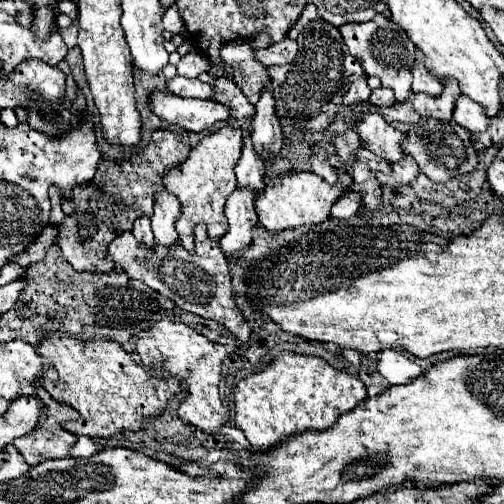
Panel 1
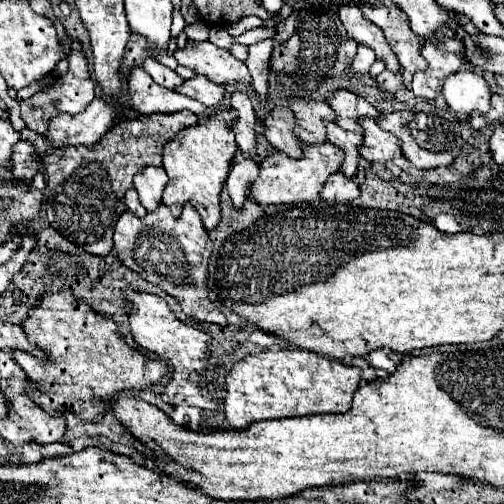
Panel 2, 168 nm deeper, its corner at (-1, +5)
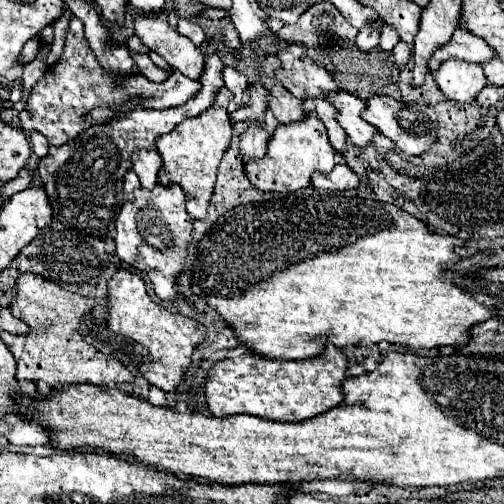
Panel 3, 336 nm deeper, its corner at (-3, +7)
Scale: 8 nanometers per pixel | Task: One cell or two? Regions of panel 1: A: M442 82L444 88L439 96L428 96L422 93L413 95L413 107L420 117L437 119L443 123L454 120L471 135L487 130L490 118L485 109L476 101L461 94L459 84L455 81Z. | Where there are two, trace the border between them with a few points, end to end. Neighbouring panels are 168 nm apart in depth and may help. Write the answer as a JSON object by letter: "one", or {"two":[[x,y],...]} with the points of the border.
{"A":{"two":[[462,94],[453,104],[453,119]]}}

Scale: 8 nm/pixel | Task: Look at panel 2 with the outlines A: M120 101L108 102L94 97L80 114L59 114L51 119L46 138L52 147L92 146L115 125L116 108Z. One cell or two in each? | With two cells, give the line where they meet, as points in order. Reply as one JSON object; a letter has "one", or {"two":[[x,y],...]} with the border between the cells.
{"A":"one"}

